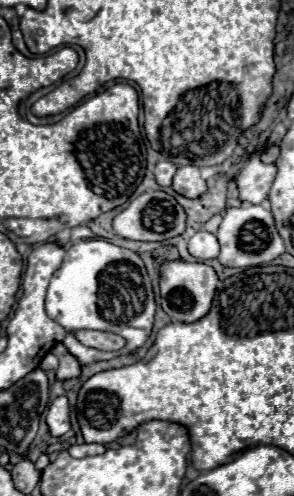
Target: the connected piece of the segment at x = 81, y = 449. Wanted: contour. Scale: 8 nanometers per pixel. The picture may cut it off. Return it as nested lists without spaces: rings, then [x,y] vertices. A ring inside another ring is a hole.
[[[76,444],[76,446],[70,446],[68,452],[74,456],[74,458],[84,458],[84,456],[94,456],[94,454],[102,454],[106,450],[104,444]]]

